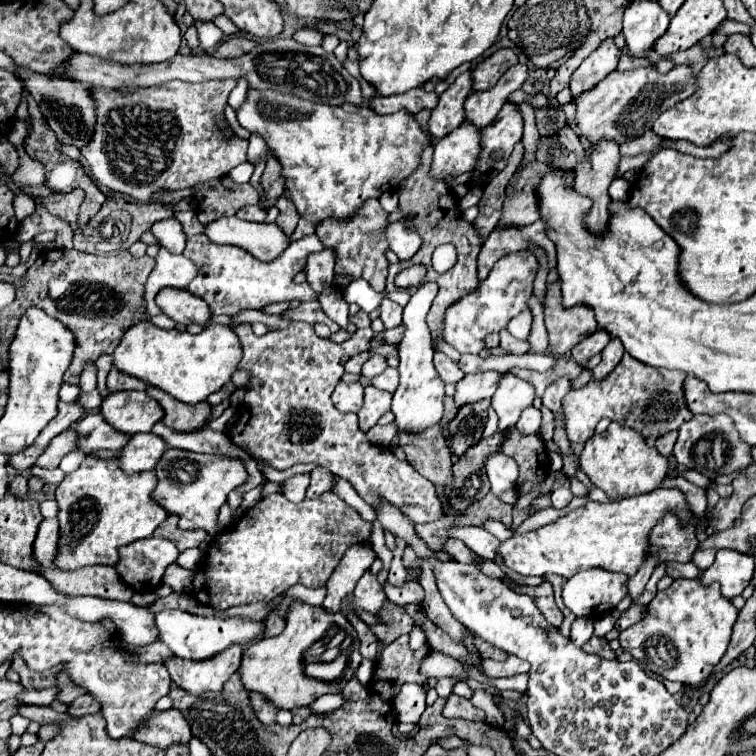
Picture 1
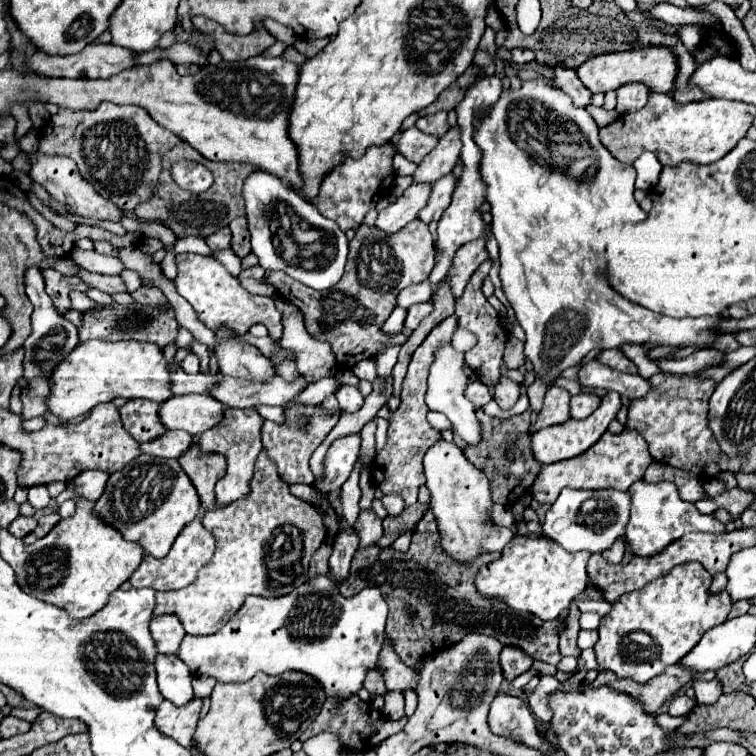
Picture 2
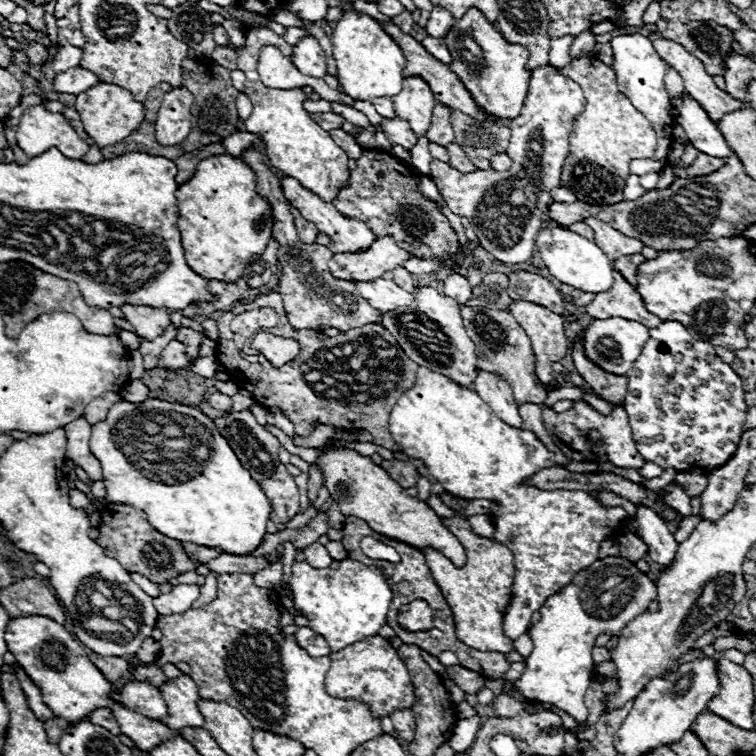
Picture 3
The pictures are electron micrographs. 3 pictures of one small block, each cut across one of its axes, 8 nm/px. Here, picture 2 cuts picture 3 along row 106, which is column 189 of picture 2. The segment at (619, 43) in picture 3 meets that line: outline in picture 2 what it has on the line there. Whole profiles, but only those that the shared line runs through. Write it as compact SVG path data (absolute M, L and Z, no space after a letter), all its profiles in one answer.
M322 574L308 578L306 584L298 586L296 590L280 598L268 600L260 596L250 596L248 600L244 600L242 608L216 634L184 636L178 658L190 668L192 674L206 674L216 678L218 682L246 682L260 670L268 676L278 676L296 670L312 676L326 692L326 698L348 700L350 696L358 694L364 686L366 672L376 668L378 654L384 642L386 614L388 604L384 604L380 590L370 586L346 598L336 590L332 578L328 574Z

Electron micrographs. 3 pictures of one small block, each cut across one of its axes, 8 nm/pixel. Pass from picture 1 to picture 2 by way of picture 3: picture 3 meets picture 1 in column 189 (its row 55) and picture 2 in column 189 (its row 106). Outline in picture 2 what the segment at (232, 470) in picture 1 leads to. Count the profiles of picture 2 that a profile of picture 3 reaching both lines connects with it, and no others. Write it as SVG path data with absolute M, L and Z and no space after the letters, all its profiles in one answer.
M140 454L122 470L110 474L104 494L94 504L94 514L102 522L116 528L124 540L138 542L144 554L154 558L168 556L172 542L198 516L198 510L200 498L178 460L154 458L150 454Z

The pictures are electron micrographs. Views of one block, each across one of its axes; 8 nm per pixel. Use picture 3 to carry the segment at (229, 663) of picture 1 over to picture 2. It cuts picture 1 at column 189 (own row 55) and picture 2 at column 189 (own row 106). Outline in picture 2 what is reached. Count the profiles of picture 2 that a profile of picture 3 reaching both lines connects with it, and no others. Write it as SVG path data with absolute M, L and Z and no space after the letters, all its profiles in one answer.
M200 698L190 700L184 708L176 708L174 704L168 704L168 700L164 700L156 712L154 726L158 728L160 734L188 748L192 742L192 732L196 728L196 722L200 718L200 708L202 708Z

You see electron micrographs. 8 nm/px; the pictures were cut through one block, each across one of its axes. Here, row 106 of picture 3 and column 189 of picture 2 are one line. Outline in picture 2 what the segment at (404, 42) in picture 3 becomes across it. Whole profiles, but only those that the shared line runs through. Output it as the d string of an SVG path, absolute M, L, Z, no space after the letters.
M194 440L194 446L180 458L180 466L192 480L192 484L200 496L202 508L204 510L220 508L220 504L216 502L216 496L214 496L214 486L226 474L226 458L220 454L202 456L198 452L196 440Z

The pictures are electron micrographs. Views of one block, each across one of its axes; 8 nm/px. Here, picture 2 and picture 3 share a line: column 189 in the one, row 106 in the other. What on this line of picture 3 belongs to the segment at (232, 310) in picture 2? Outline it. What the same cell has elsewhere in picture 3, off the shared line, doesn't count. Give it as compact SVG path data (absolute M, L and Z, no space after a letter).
M268 28L246 30L246 48L238 52L238 68L246 74L244 88L254 104L252 116L244 122L246 130L260 138L260 142L264 144L264 154L268 156L274 168L282 170L286 176L296 178L306 190L312 190L318 198L324 198L324 202L332 202L340 194L340 190L348 186L348 180L350 180L350 170L346 166L348 156L330 138L330 134L322 130L310 118L310 114L302 108L302 102L306 98L320 100L318 94L304 96L298 88L296 90L272 90L260 82L256 74L256 64L258 64L258 52L262 46L276 46L278 50L282 50L284 56L288 58L292 56L292 46L286 44L276 32Z

